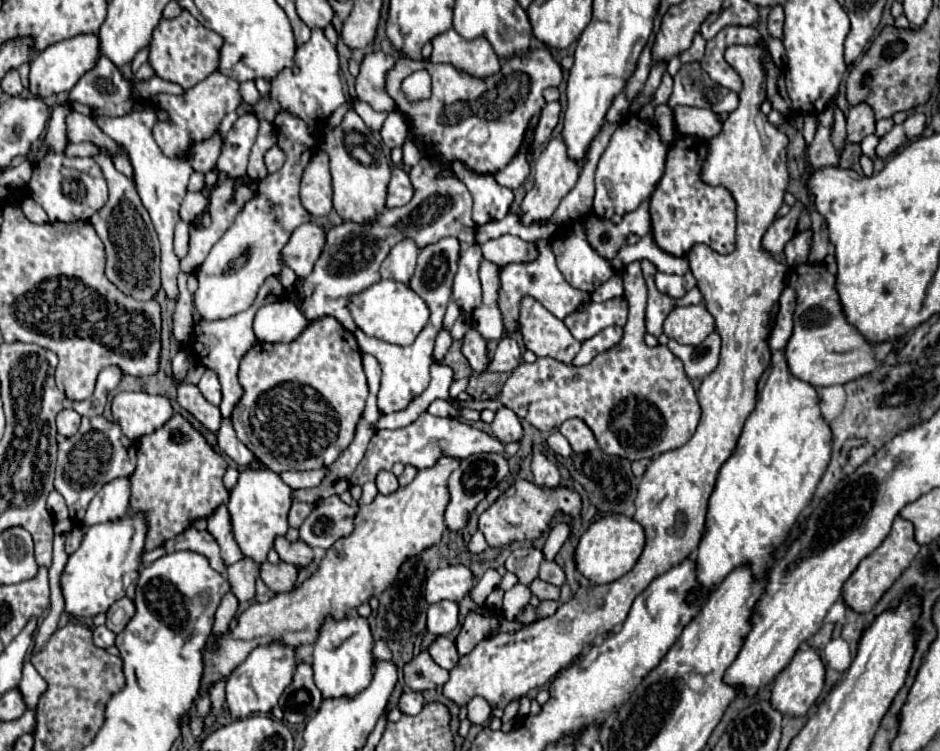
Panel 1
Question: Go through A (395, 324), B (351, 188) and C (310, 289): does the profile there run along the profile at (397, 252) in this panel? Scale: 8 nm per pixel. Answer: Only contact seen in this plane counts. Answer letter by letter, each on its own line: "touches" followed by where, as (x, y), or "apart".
A: touches (395, 280)
B: apart
C: touches (392, 248)

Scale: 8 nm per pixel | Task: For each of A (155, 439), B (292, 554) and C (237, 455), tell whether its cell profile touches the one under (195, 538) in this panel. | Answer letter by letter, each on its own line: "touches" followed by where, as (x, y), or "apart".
A: touches (177, 534)
B: apart
C: apart

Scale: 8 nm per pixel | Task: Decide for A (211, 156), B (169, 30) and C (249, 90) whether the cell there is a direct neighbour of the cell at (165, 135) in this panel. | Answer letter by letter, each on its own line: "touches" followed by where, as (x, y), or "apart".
A: touches (200, 140)
B: touches (202, 80)
C: touches (239, 94)

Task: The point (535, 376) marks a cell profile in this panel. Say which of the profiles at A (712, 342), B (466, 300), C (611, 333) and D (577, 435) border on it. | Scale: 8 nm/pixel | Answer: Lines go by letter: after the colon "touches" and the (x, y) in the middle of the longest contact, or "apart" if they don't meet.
A: touches (681, 361)
B: apart
C: touches (601, 352)
D: touches (586, 426)

